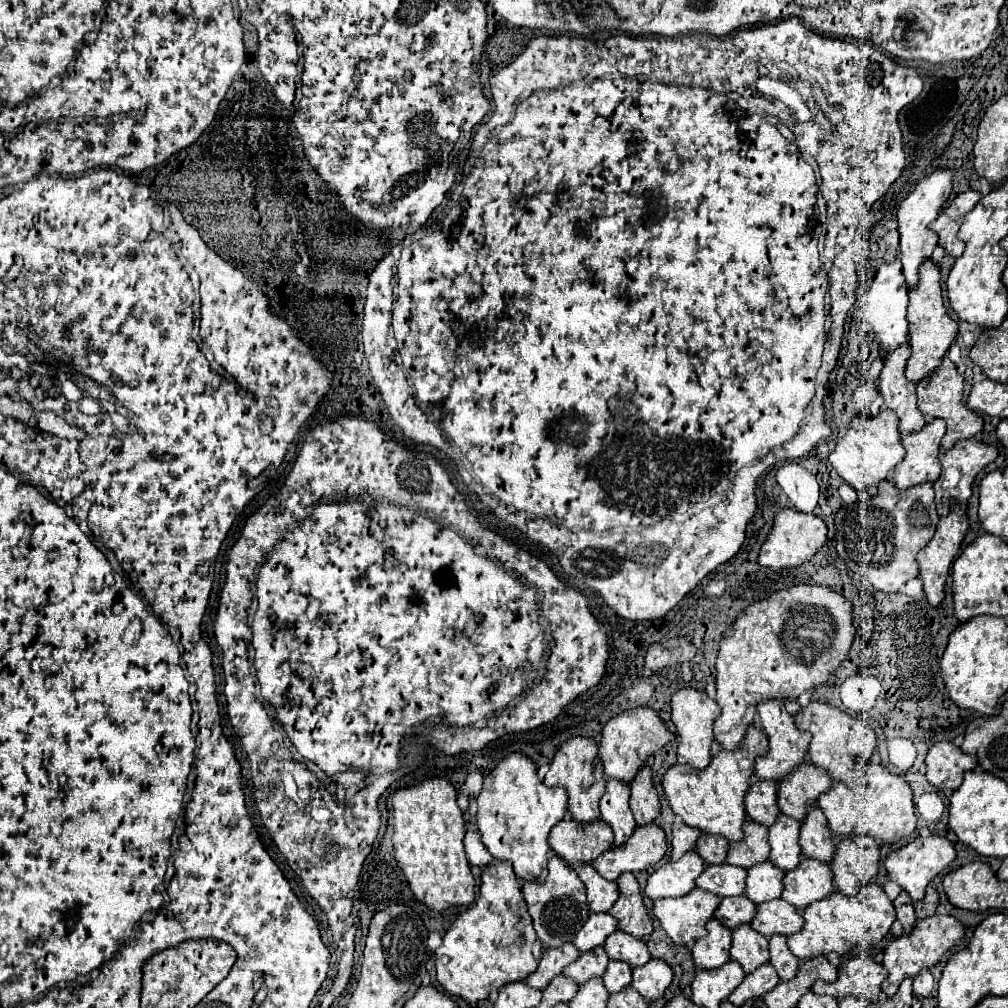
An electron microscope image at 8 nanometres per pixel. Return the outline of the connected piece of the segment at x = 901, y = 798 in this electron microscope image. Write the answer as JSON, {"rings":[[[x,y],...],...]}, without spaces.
{"rings":[[[867,765],[865,771],[867,787],[857,791],[857,787],[845,787],[841,783],[833,783],[833,791],[827,791],[819,801],[819,809],[827,817],[829,829],[837,837],[853,837],[855,835],[869,835],[883,843],[895,843],[913,835],[917,829],[917,817],[913,807],[913,793],[911,787],[897,775],[889,773],[885,765]]]}

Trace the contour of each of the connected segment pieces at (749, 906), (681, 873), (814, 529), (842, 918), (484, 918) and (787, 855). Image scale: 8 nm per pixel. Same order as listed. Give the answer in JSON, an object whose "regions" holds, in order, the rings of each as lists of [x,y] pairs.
{"regions":[[[[741,895],[741,899],[723,899],[715,911],[715,919],[721,921],[721,925],[727,929],[735,929],[743,923],[751,923],[755,909],[757,905],[751,903],[745,895]]],[[[689,851],[683,855],[679,863],[667,861],[657,873],[647,879],[645,895],[649,899],[663,899],[663,897],[685,897],[695,889],[695,879],[705,871],[703,859]]],[[[783,509],[781,513],[777,513],[773,529],[759,551],[759,565],[769,567],[773,571],[799,567],[805,561],[811,561],[825,541],[827,541],[827,525],[817,515],[799,513],[795,509]]],[[[867,883],[865,887],[861,887],[861,893],[857,897],[833,893],[829,895],[829,899],[813,903],[813,907],[803,911],[803,919],[803,929],[797,935],[791,935],[787,939],[787,945],[797,959],[807,961],[819,955],[827,957],[829,953],[837,953],[843,957],[855,947],[875,947],[889,935],[889,929],[895,921],[895,909],[893,903],[887,899],[883,887]]],[[[493,861],[483,869],[479,897],[457,915],[435,953],[439,961],[439,985],[447,995],[461,997],[467,1003],[487,999],[491,985],[501,989],[505,983],[525,981],[527,975],[537,969],[543,955],[543,945],[537,939],[525,901],[521,899],[521,885],[507,863]]],[[[779,815],[777,823],[769,827],[769,845],[771,845],[771,863],[781,871],[793,871],[801,863],[799,847],[799,829],[801,823]]]]}

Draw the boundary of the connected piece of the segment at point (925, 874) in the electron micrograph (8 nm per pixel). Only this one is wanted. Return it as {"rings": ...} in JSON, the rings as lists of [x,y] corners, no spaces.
{"rings":[[[931,835],[925,839],[925,843],[921,839],[915,839],[911,843],[907,843],[905,847],[889,853],[885,867],[887,867],[887,877],[893,879],[895,883],[899,883],[901,889],[907,891],[913,901],[919,901],[925,897],[925,889],[933,881],[933,877],[939,875],[945,867],[949,867],[953,863],[953,859],[955,859],[953,843],[945,837]]]}

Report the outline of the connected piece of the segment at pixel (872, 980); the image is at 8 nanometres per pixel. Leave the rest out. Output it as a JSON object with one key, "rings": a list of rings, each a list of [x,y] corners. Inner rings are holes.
{"rings":[[[863,953],[841,965],[835,983],[813,983],[813,993],[835,999],[855,995],[863,1001],[877,1001],[885,977],[885,967],[875,963],[869,953]]]}

